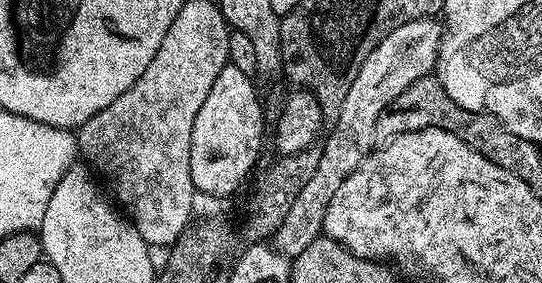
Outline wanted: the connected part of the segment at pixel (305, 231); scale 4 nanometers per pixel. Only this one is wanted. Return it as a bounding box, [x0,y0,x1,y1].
[275,17,442,256]

